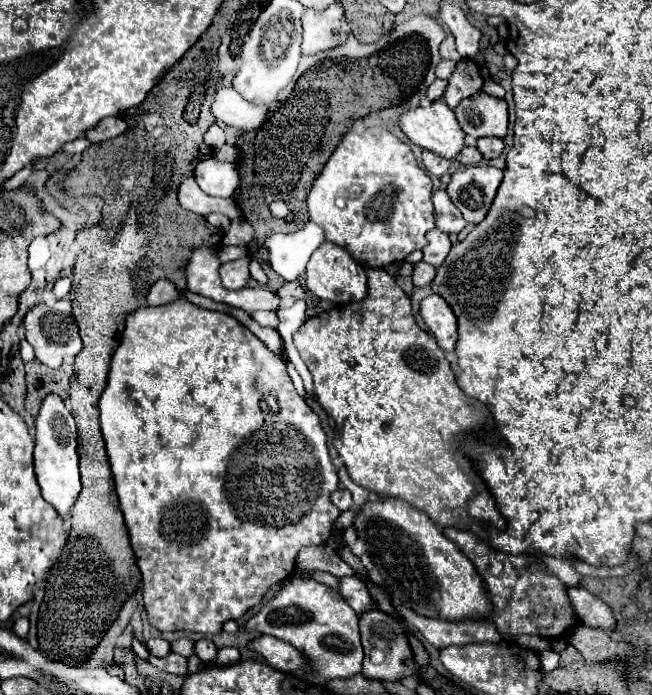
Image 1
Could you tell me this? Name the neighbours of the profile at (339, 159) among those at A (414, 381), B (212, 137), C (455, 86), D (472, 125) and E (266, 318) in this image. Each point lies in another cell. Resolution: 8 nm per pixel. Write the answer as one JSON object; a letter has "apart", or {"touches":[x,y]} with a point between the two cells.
{"A":{"touches":[374,266]},"B":"apart","C":"apart","D":"apart","E":"apart"}

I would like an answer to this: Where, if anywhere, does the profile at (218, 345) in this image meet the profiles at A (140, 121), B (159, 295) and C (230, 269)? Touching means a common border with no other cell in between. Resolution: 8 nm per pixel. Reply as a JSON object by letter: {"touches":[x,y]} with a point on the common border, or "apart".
{"A":{"touches":[107,453]},"B":{"touches":[165,303]},"C":"apart"}

